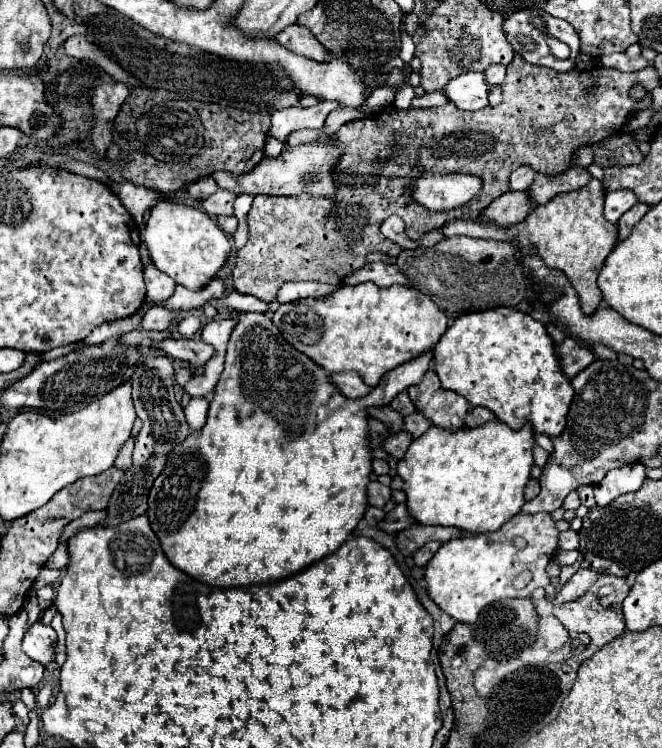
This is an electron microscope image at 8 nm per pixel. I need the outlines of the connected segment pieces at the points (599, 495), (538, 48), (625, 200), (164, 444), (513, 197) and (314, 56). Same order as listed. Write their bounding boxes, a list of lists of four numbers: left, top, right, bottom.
[[595,464,645,506],[503,8,579,72],[605,190,637,224],[131,356,189,466],[479,190,533,226],[275,24,331,62]]

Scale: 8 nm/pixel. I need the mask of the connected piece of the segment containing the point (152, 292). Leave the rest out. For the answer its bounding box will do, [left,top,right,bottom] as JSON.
[145,264,175,306]

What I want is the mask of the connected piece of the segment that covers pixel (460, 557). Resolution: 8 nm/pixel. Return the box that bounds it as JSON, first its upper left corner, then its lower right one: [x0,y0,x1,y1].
[425,512,559,624]

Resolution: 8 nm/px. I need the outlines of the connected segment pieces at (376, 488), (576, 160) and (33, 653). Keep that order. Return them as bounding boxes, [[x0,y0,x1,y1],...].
[[367,478,391,508],[571,146,594,167],[23,624,57,666]]

